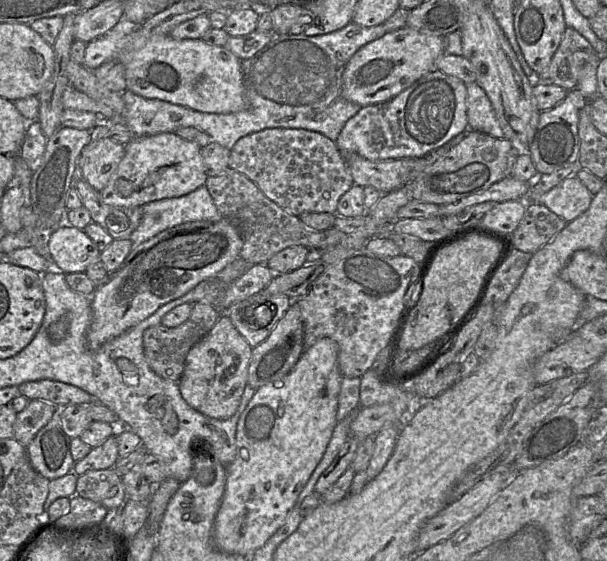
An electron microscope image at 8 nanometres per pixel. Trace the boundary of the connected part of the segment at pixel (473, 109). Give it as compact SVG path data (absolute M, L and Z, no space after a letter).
M476 82L465 84L467 89L466 103L469 129L504 139L504 132L485 91Z

